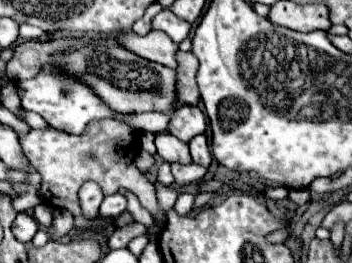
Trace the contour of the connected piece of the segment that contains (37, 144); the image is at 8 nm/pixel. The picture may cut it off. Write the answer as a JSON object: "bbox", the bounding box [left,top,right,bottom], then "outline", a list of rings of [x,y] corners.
{"bbox":[22,120,158,229],"outline":[[[94,120],[86,126],[86,130],[80,136],[66,134],[56,128],[46,130],[30,130],[22,138],[22,150],[26,158],[30,158],[30,164],[40,172],[42,176],[42,198],[46,204],[54,208],[70,210],[74,216],[74,226],[80,229],[103,227],[106,220],[97,217],[97,221],[91,221],[82,216],[80,202],[78,202],[78,190],[84,182],[92,180],[98,182],[104,194],[116,194],[118,188],[130,190],[138,196],[140,204],[154,216],[158,216],[158,200],[154,192],[154,184],[148,180],[146,174],[142,174],[134,166],[134,158],[138,154],[138,132],[130,126],[126,126],[120,120]]]}

